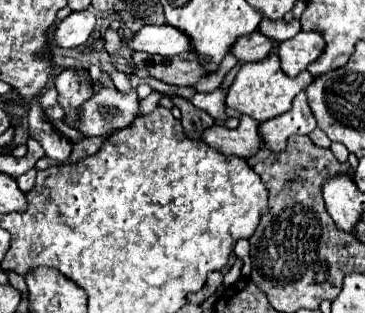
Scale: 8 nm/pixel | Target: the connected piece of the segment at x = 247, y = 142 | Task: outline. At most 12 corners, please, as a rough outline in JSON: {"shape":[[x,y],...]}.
{"shape":[[258,122],[236,130],[210,126],[202,140],[222,154],[248,158],[260,144]]}

